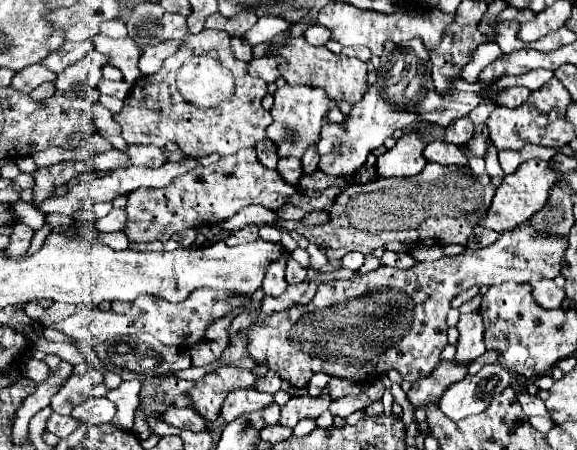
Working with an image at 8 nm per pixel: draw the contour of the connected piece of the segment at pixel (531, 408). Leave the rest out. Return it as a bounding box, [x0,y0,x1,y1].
[517,392,551,418]

